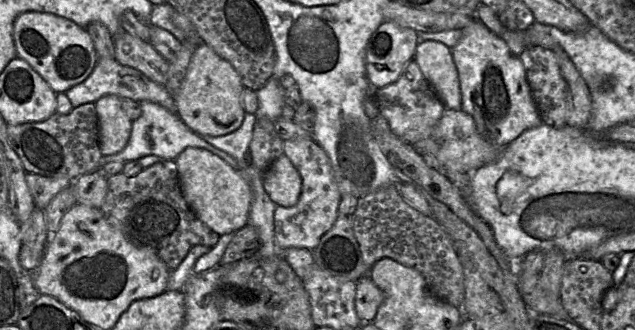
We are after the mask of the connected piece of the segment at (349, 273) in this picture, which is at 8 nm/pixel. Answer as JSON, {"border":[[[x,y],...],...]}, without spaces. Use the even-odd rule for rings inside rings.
{"border":[[[341,194],[334,225],[312,250],[317,266],[332,275],[355,282],[367,275],[367,267],[353,231],[357,203],[358,198],[354,195]]]}

